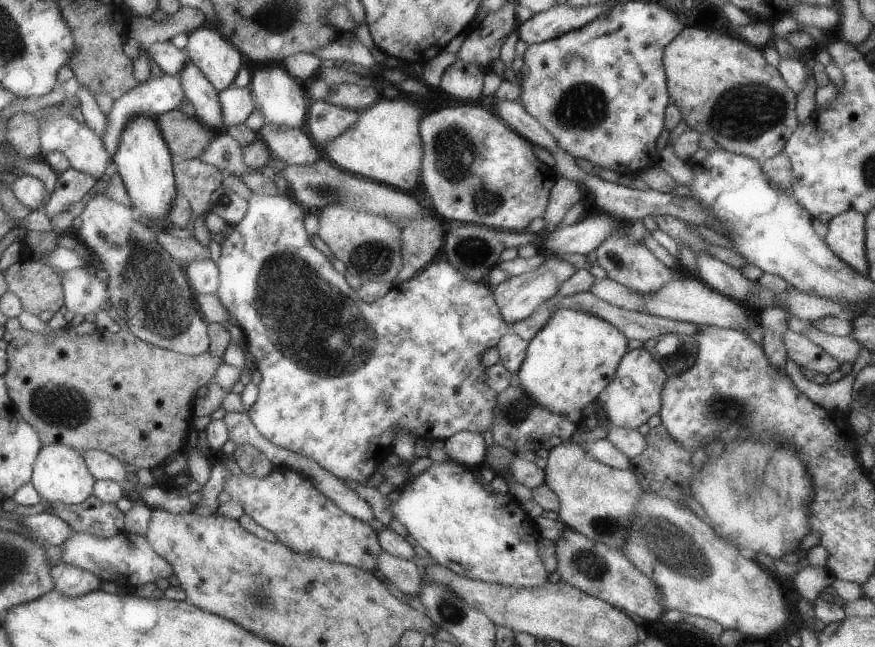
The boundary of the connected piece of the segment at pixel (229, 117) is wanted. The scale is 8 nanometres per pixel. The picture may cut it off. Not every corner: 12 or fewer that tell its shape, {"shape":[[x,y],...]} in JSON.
{"shape":[[250,88],[218,92],[223,124],[242,124],[253,112]]}

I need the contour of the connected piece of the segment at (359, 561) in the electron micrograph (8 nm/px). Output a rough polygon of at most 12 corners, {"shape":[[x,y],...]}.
{"shape":[[297,472],[223,491],[293,552],[377,574],[376,524]]}

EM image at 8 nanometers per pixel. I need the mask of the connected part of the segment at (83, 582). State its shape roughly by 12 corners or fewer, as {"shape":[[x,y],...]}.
{"shape":[[71,564],[49,568],[53,590],[75,598],[98,590],[101,580]]}

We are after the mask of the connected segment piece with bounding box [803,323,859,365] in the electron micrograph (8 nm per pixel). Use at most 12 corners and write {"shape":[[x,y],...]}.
{"shape":[[812,323],[803,334],[839,365],[853,365],[853,336],[830,336]]}

